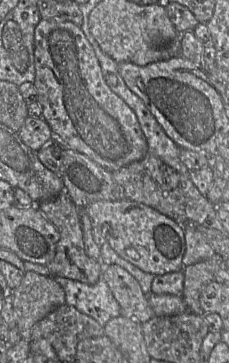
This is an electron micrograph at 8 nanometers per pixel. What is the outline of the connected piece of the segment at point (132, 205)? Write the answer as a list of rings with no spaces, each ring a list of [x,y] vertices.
[[[100,200],[89,204],[86,212],[93,227],[108,223],[108,243],[126,261],[156,276],[183,270],[186,250],[184,226],[159,211],[131,200]]]

